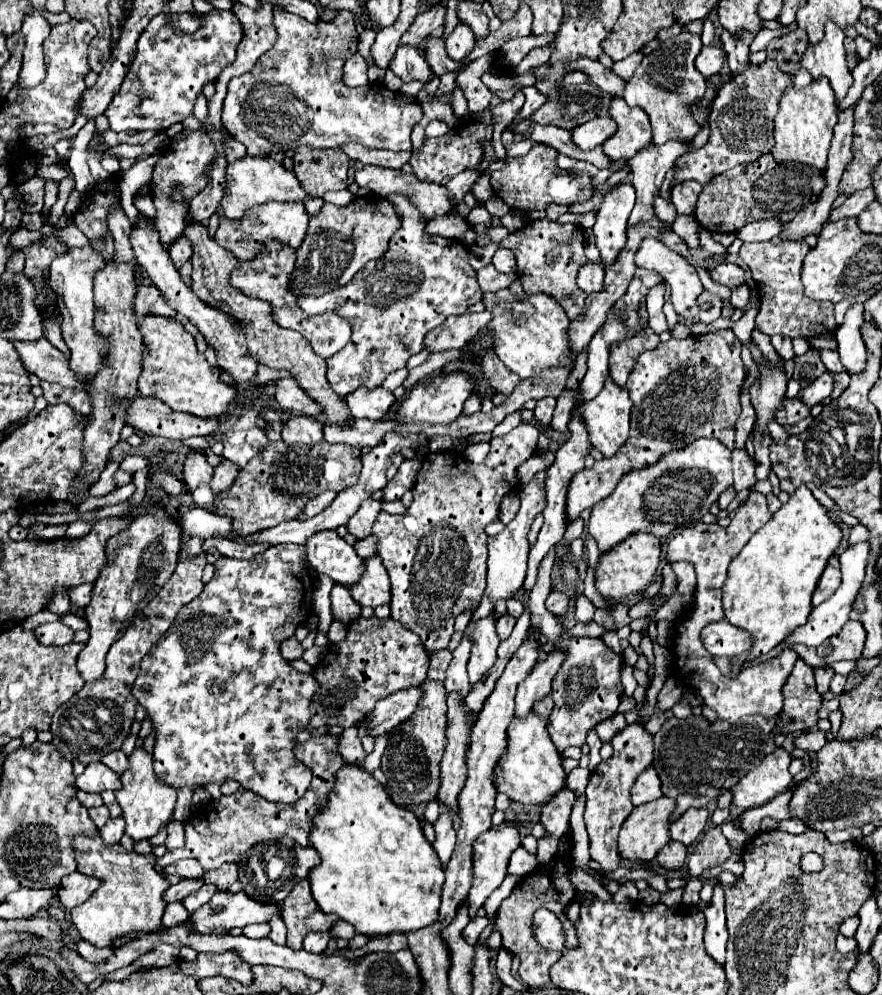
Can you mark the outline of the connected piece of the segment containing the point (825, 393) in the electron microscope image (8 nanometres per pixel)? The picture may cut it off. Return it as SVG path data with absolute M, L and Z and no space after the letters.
M826 371L812 385L806 387L806 391L802 393L802 399L810 407L814 407L816 403L822 403L826 397L830 397L832 389L834 389L834 373L832 371Z

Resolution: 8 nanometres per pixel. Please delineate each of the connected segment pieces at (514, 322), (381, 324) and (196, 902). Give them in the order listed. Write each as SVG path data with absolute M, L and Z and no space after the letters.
M504 289L498 293L484 293L484 303L494 315L488 323L494 337L494 351L498 359L520 379L538 377L544 369L558 367L560 357L572 357L568 339L570 319L554 299L548 299L546 295L528 295L528 299L520 301Z
M388 195L388 201L396 207L400 213L400 229L390 239L390 249L380 261L370 261L366 267L360 269L360 273L354 275L354 279L338 287L330 293L324 293L322 297L310 297L302 295L298 299L298 305L308 315L322 315L322 313L336 313L344 317L352 327L352 339L346 343L344 349L340 349L336 355L328 357L328 383L340 397L346 397L352 393L358 385L366 385L368 389L374 389L382 385L382 381L394 373L396 369L406 367L406 361L420 353L424 349L424 335L444 323L450 315L466 313L468 307L478 303L482 299L482 289L478 285L476 271L468 263L468 247L460 239L446 239L440 235L432 235L426 231L428 219L418 211L418 207L408 199L408 195Z
M204 885L200 891L188 895L188 899L184 899L182 903L184 903L184 907L186 907L190 913L194 913L194 911L198 911L204 903L208 903L208 901L214 897L216 891L218 891L218 889L216 889L214 885Z

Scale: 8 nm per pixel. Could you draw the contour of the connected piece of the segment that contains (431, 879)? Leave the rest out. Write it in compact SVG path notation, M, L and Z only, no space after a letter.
M346 765L338 771L336 787L330 795L328 809L314 819L310 845L320 853L322 861L308 879L312 895L324 913L334 913L342 921L354 925L356 933L368 937L382 937L392 933L412 933L438 921L440 893L444 885L444 867L422 833L422 823L412 811L396 807L384 787L374 781L362 767Z

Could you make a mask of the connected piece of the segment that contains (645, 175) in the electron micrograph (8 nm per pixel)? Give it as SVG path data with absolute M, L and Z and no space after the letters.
M668 141L662 147L648 145L644 151L640 151L640 155L636 155L636 159L628 161L632 169L632 185L636 189L636 207L632 209L632 219L628 225L636 223L636 219L644 219L644 215L652 215L652 197L660 191L666 171L686 151L686 143Z

